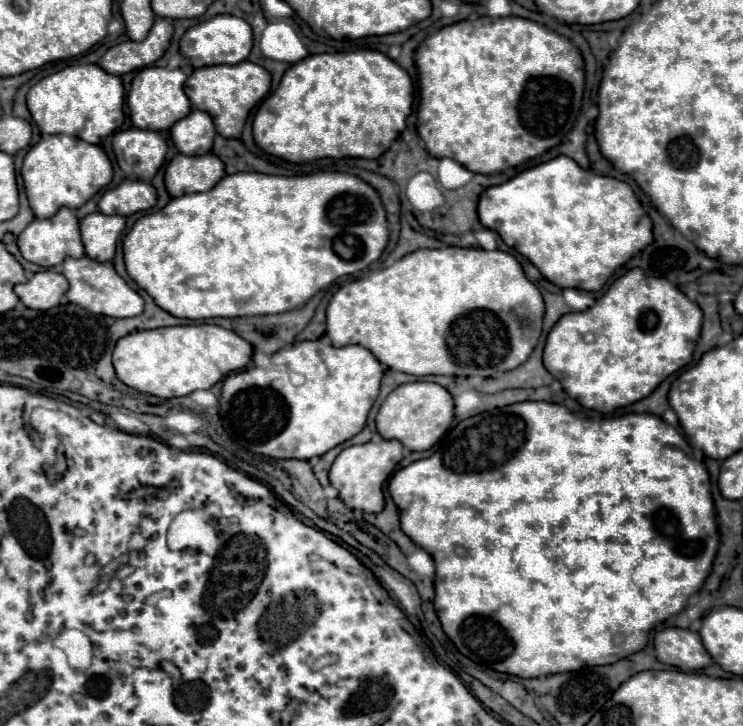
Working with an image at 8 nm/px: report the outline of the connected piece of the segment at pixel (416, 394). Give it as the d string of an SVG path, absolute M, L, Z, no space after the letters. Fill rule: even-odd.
M412 382L398 386L386 396L386 400L378 410L376 426L382 438L386 440L396 438L408 450L430 450L448 432L452 420L454 420L454 398L444 386L434 382Z

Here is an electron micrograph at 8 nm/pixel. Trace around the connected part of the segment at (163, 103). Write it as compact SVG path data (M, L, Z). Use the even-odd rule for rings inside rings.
M148 66L148 68L138 70L138 74L132 80L132 88L126 96L134 126L162 132L162 130L170 130L176 120L182 120L184 116L188 116L192 106L190 106L188 96L184 94L184 82L186 82L186 74L180 68L170 70L170 68Z

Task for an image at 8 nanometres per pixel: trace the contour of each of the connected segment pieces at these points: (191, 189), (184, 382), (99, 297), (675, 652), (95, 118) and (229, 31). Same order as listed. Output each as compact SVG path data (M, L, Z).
M176 154L166 166L166 190L170 196L208 192L224 178L224 162L214 154L184 156Z
M172 326L140 330L120 338L114 350L114 370L126 386L138 392L174 398L188 396L194 390L210 390L230 372L244 370L252 362L252 354L252 344L222 326Z
M82 256L78 260L74 258L66 258L62 266L64 266L62 274L66 276L66 280L70 282L70 290L66 292L66 298L92 312L92 314L104 314L104 316L112 316L112 318L130 318L130 316L138 316L144 310L144 300L138 292L134 292L114 270L112 262L108 264L100 264L88 256Z
M666 628L654 636L654 648L662 664L676 666L682 672L698 672L712 664L700 636L692 630Z
M76 64L66 66L56 74L42 78L28 92L28 110L44 134L66 134L76 136L88 144L100 144L106 136L116 132L124 124L124 86L118 76L104 72L96 64Z
M222 14L212 20L200 22L198 26L190 28L180 40L180 52L192 68L218 66L218 64L234 66L244 62L250 50L252 50L252 28L242 18L236 18L230 14Z

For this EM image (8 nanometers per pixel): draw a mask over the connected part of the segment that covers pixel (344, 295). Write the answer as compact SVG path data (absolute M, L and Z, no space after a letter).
M440 248L416 250L392 266L366 278L344 284L330 300L328 338L334 346L360 344L368 348L382 366L412 376L496 376L518 368L534 350L544 318L540 290L524 276L520 262L502 250Z

